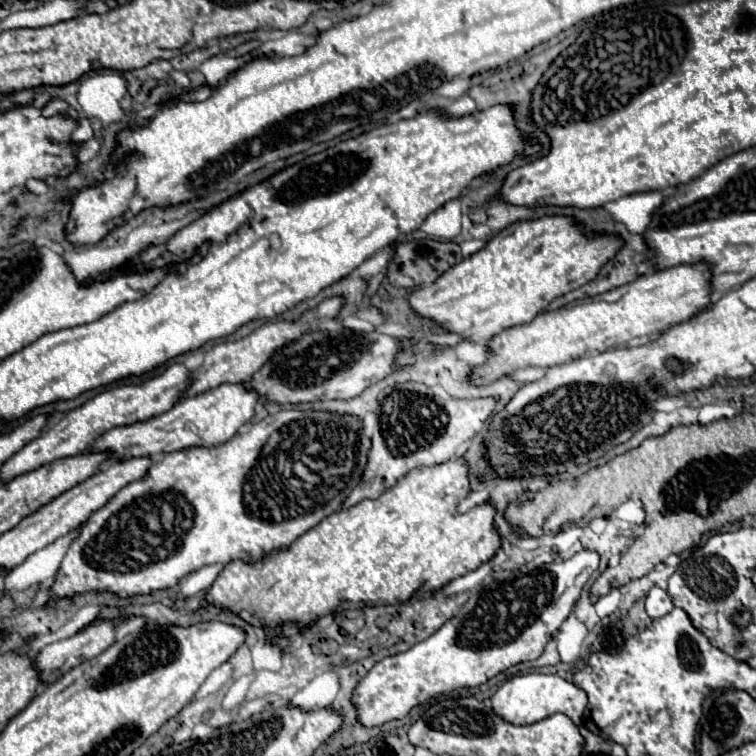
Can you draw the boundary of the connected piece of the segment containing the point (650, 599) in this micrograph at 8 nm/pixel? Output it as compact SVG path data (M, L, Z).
M652 588L646 596L646 612L650 618L662 618L672 610L672 600L666 590L662 588Z

